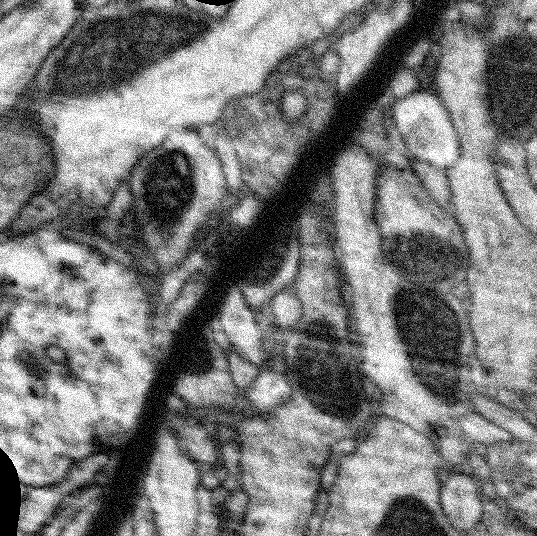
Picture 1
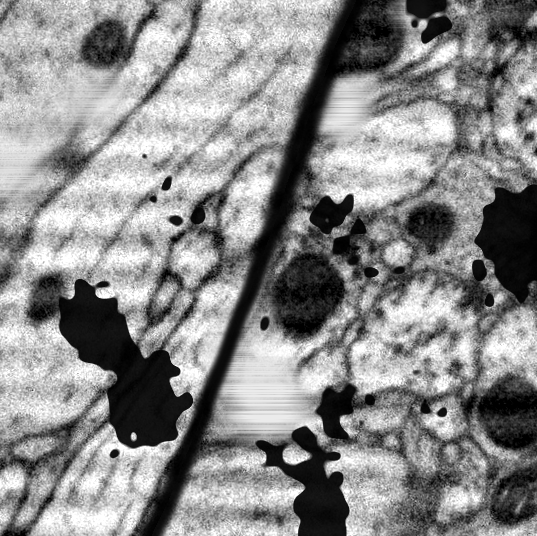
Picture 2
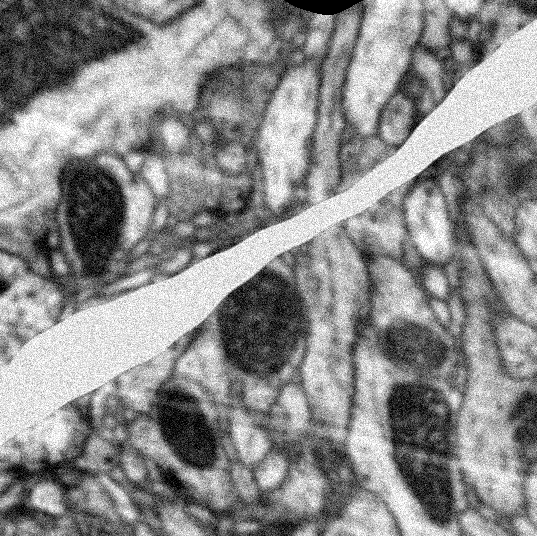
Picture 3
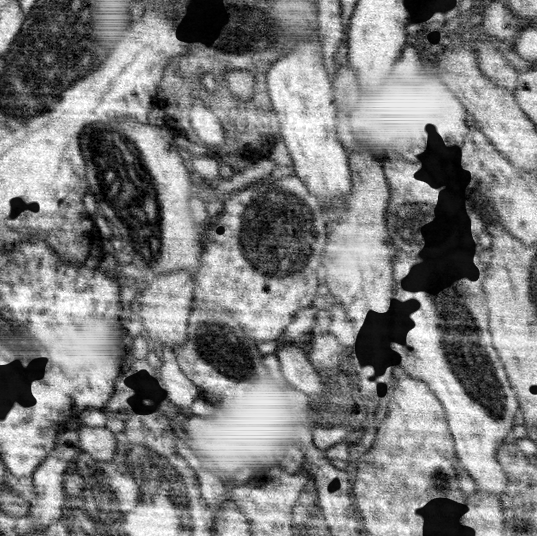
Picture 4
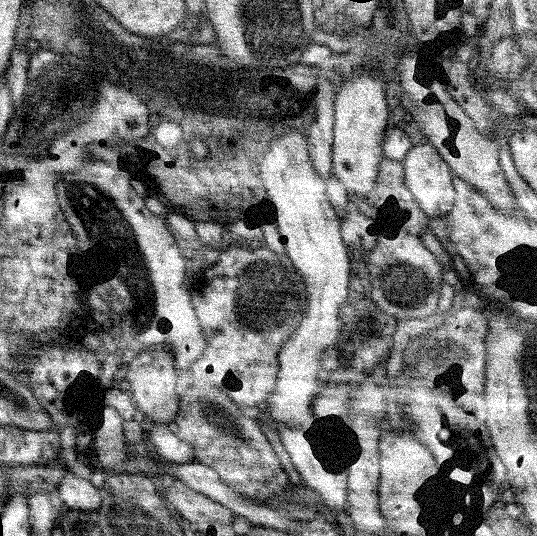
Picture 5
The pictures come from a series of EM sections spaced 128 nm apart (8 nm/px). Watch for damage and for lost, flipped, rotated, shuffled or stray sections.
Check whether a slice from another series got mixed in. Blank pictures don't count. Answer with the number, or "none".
2

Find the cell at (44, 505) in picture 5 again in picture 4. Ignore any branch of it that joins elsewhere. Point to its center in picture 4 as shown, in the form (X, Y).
(49, 481)

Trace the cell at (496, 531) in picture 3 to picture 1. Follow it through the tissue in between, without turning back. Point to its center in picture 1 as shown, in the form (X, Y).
(479, 430)

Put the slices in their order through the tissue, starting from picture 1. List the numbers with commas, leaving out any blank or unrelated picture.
1, 3, 4, 5

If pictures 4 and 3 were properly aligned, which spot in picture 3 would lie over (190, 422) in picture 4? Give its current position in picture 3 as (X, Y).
(141, 495)

